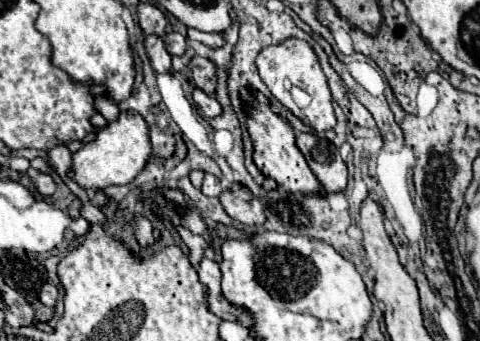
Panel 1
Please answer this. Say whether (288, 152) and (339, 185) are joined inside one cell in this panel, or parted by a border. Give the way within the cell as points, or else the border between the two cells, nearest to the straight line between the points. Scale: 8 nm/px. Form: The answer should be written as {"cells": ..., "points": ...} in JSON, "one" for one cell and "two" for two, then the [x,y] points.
{"cells":"two","points":[[297,135],[297,146],[303,153],[303,156],[305,156],[309,168],[311,168],[313,174],[321,182],[323,191]]}

